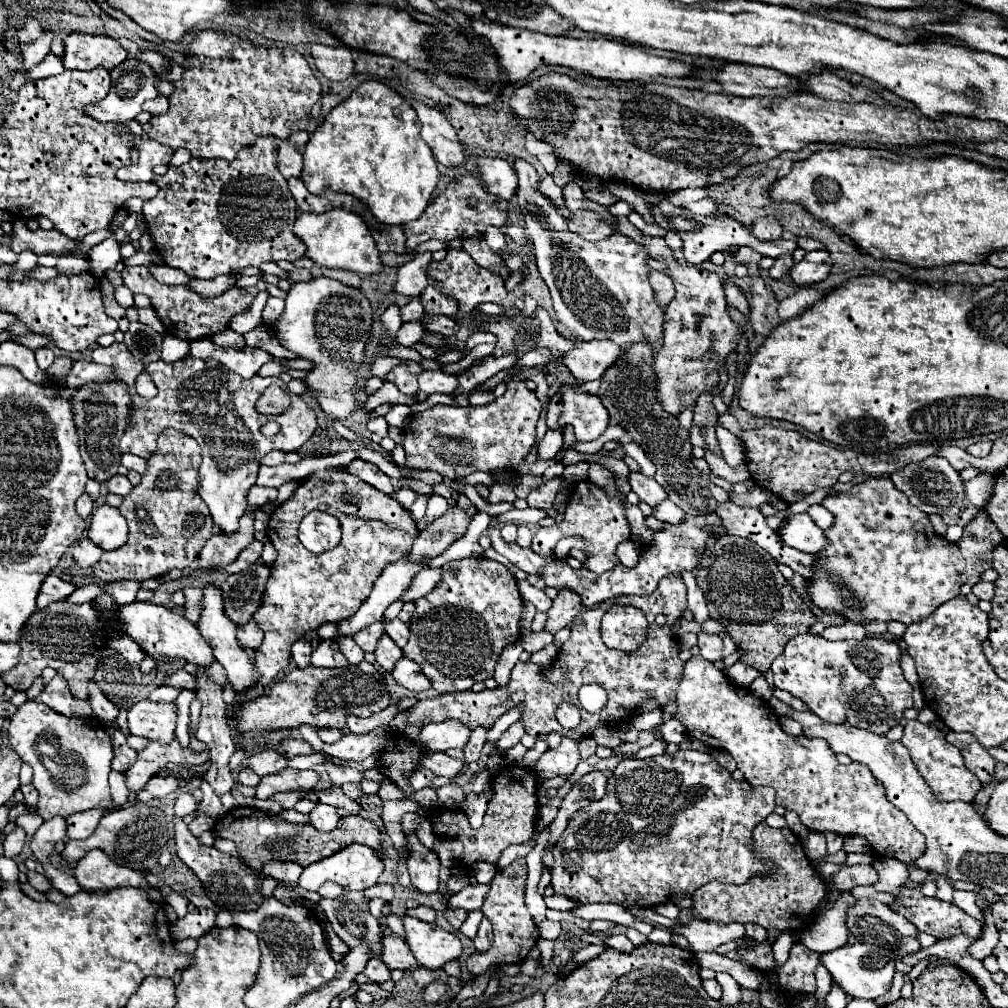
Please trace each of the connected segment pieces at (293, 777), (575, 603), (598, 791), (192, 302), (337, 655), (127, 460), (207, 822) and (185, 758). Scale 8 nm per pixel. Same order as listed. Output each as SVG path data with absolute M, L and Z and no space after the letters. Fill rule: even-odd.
M288 766L278 774L264 776L256 786L256 798L266 800L280 792L312 790L316 784L318 784L318 774L314 770L294 770Z
M560 590L552 602L552 608L548 610L548 620L544 630L556 634L560 628L568 626L568 622L572 622L580 610L582 610L580 596L570 590Z
M594 770L594 772L588 772L584 774L574 786L572 790L566 794L566 798L562 800L562 806L558 810L558 816L556 820L550 824L550 840L546 846L554 846L558 842L558 838L562 836L562 832L566 830L566 824L570 820L570 816L574 812L578 812L580 808L588 806L590 802L594 800L600 800L606 792L606 784L608 784L608 778Z
M132 266L132 268L124 268L122 270L124 276L124 286L128 286L134 294L146 294L152 300L152 306L158 314L158 318L162 320L166 334L182 338L182 340L196 340L196 338L206 338L206 336L214 336L214 332L222 332L228 328L230 320L236 314L242 314L250 308L254 296L260 290L266 290L264 282L258 282L252 288L240 290L240 288L230 288L226 294L222 296L214 296L214 298L200 298L196 292L192 292L188 286L166 286L156 282L146 266Z
M324 640L312 652L312 666L318 666L318 668L346 668L348 660L340 652L340 648L334 640Z
M122 454L122 464L128 470L134 470L138 474L144 474L146 472L146 460L140 458L140 456L134 456L134 454Z
M202 814L202 816L196 816L196 818L188 824L188 828L190 828L190 832L192 832L194 836L198 836L198 834L202 834L202 832L206 832L206 830L212 830L212 828L214 828L214 820L212 820L210 816Z
M150 740L148 748L144 752L138 752L138 760L124 774L126 786L130 788L130 792L138 792L158 770L168 768L168 762L176 766L202 766L208 758L208 752L196 754L190 748L182 750L178 740L172 740L170 746L158 746L158 742Z

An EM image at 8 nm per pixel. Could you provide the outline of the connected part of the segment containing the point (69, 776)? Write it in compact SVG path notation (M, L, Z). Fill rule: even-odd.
M24 702L10 718L8 742L18 756L34 768L32 784L40 792L36 812L50 820L54 816L68 818L76 812L100 808L104 812L114 810L110 796L108 774L114 758L110 736L100 720L94 718L66 718L46 704Z

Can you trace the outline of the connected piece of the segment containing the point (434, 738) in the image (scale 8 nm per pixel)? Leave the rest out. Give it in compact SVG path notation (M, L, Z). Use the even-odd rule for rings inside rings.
M446 720L446 722L436 722L436 724L426 724L418 738L416 744L420 744L422 750L430 752L446 752L450 748L464 748L468 742L470 730L456 720Z

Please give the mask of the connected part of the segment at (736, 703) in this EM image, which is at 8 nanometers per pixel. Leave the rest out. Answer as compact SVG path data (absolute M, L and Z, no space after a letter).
M692 656L686 662L684 676L676 694L676 704L678 708L676 708L676 714L672 714L672 718L684 724L688 736L698 738L712 748L730 752L738 764L738 770L744 772L746 782L750 782L752 786L772 786L776 790L776 804L784 806L786 810L798 812L802 824L808 830L834 832L840 836L848 836L848 834L862 836L878 856L896 858L902 864L906 864L910 872L910 882L914 886L922 886L926 882L930 872L916 868L916 858L920 858L926 849L925 837L912 826L912 822L902 810L898 810L888 802L884 786L872 776L868 766L862 766L858 762L842 766L836 760L836 754L830 750L830 746L824 740L820 738L808 740L806 736L796 738L786 734L780 728L778 718L770 710L766 700L760 700L754 694L750 694L746 688L730 682L726 674L722 674L718 668L714 668L712 662L704 660L702 656Z

